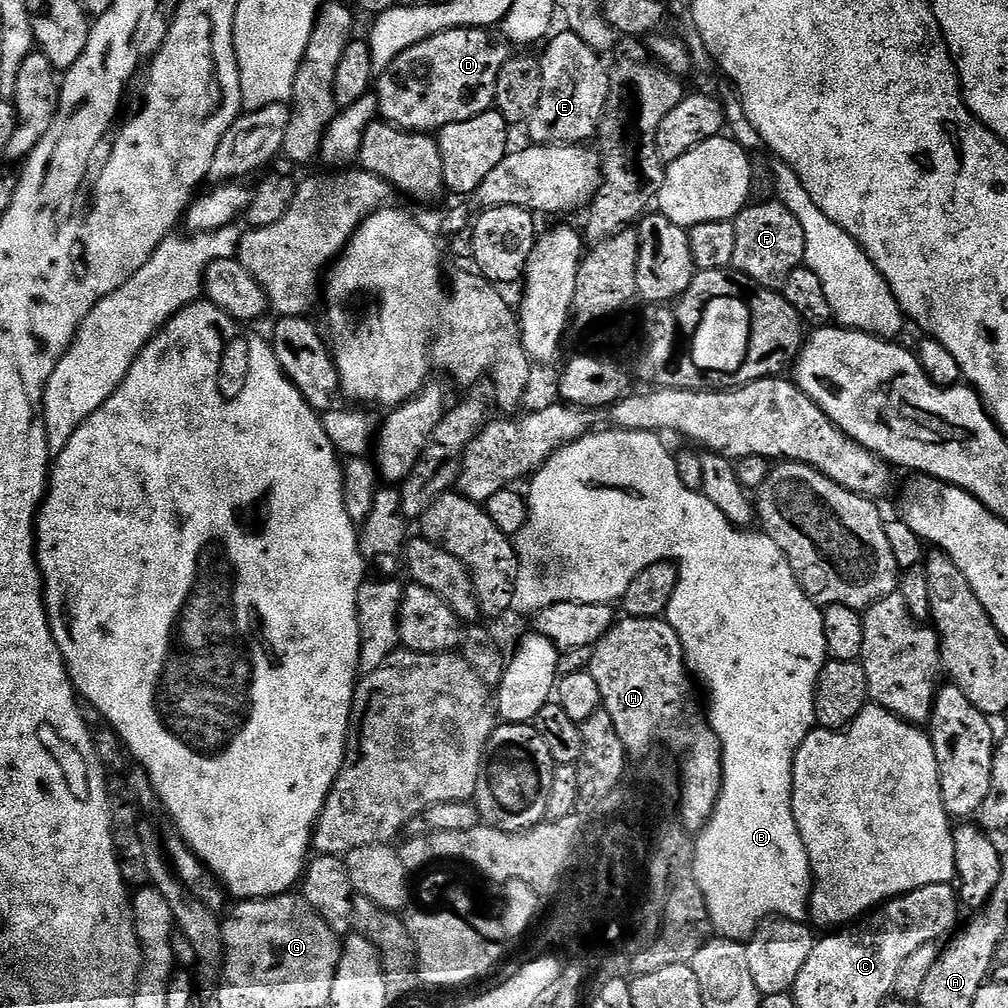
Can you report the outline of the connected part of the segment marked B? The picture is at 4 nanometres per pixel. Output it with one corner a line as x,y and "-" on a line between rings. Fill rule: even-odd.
608,426
605,432
599,432
599,430
593,430
588,432
582,438
578,438
574,442
564,444
560,449
551,456
548,461
543,464
542,467
537,468
534,475
531,477
528,492
526,491
526,499
528,501
528,520
522,526
522,530
515,533
514,543
516,546
516,555
520,558
520,569
518,570
518,578
516,579
516,589
514,590
514,602
512,603
513,609
518,613
529,612
529,614
535,614
540,612
546,606
554,606
555,604
561,604
562,602
578,602
579,604
610,604
615,605
617,602
623,601
626,589
630,587
630,582
634,582
634,578
638,578
638,574
642,574
642,570
646,570
646,566
651,564
662,564
665,562
675,562
678,565
678,571
680,577
676,583
676,589
674,590
674,598
670,598
670,606
666,613
666,619
668,625
675,630
678,634
678,638
682,642
684,647
684,659
691,671
696,672
700,675
702,683
708,687
708,696
712,699
712,716
710,715
710,723
712,729
718,734
720,739
720,745
724,751
724,781
720,787
720,797
716,803
716,808
712,812
712,817
708,819
708,825
705,826
702,831
695,837
696,841
696,853
694,854
694,862
692,863
692,870
690,875
696,880
698,887
702,890
702,895
706,902
706,910
708,911
709,918
711,920
711,931
715,933
717,937
726,940
739,940
741,942
747,941
748,937
756,930
757,926
769,919
779,918
781,920
799,920
803,921
808,916
808,898
812,895
812,881
814,879
812,874
812,867
810,866
810,858
806,854
806,846
802,842
802,834
798,834
798,826
794,822
794,810
792,809
792,763
796,757
796,751
802,746
802,742
806,737
812,733
817,727
816,723
816,711
814,710
814,698
816,697
816,683
820,677
820,671
822,666
829,659
828,651
826,650
826,636
822,630
822,611
815,604
809,596
802,590
802,586
798,582
798,578
794,574
794,570
790,566
790,562
786,558
786,554
782,554
782,550
778,546
778,542
774,542
769,538
767,531
759,530
760,532
748,532
752,530
745,530
740,526
733,526
729,524
726,514
722,514
722,510
718,510
718,506
714,506
711,502
704,497
703,491
695,492
694,490
686,490
686,486
682,486
682,478
678,478
678,466
676,465
676,457
668,448
663,444
661,437
655,432
631,432
625,428
617,428
615,426

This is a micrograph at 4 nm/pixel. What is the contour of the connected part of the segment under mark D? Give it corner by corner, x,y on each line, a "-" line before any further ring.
451,28
398,54
391,66
379,73
374,84
374,92
382,105
383,119
397,128
405,128
407,132
432,134
454,122
466,122
489,111
496,103
498,74
509,58
510,48
504,42
495,44
488,35
482,28

